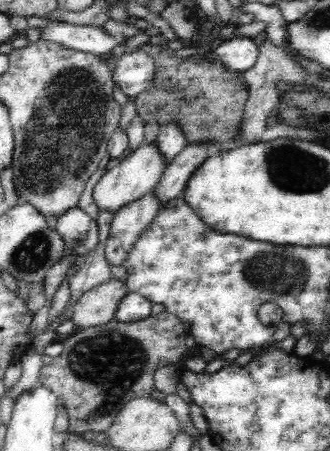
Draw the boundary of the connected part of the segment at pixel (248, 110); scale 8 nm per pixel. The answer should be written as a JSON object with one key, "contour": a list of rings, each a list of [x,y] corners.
{"contour":[[[266,36],[265,42],[258,47],[258,58],[256,64],[243,75],[248,84],[248,99],[243,112],[243,124],[238,136],[237,144],[257,142],[257,138],[267,129],[267,120],[273,109],[278,105],[277,94],[279,82],[291,85],[305,85],[307,72],[302,66],[297,65],[294,58],[291,58],[285,51],[273,45],[271,38]]]}

